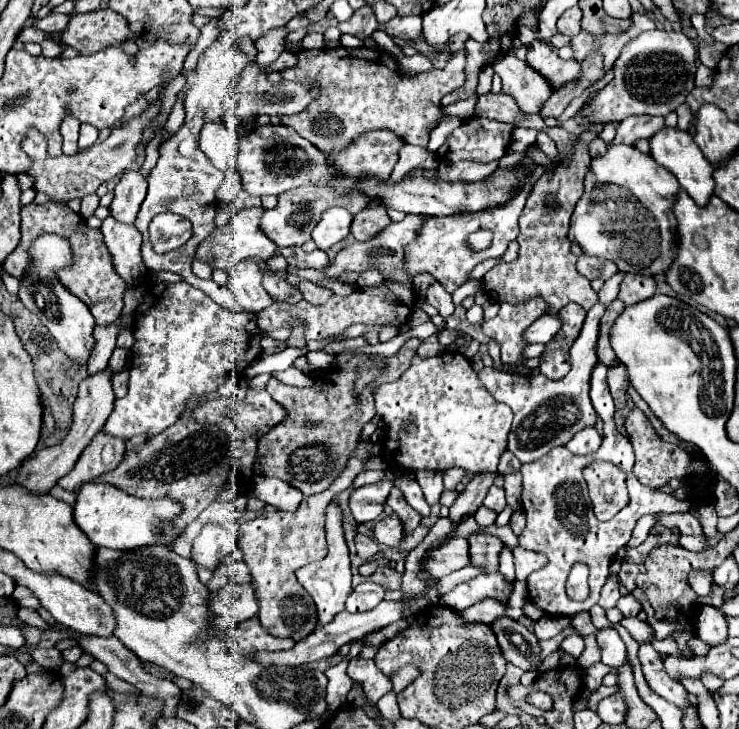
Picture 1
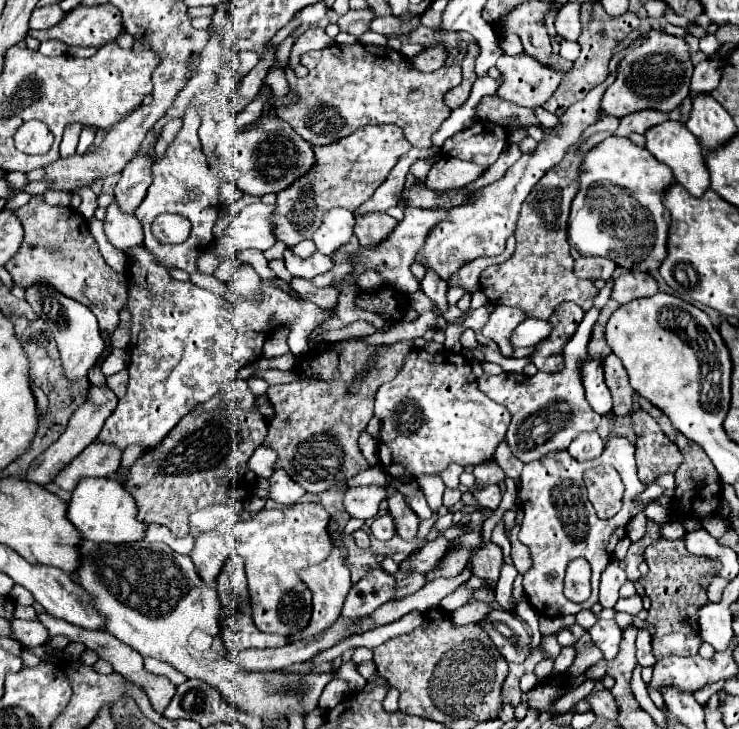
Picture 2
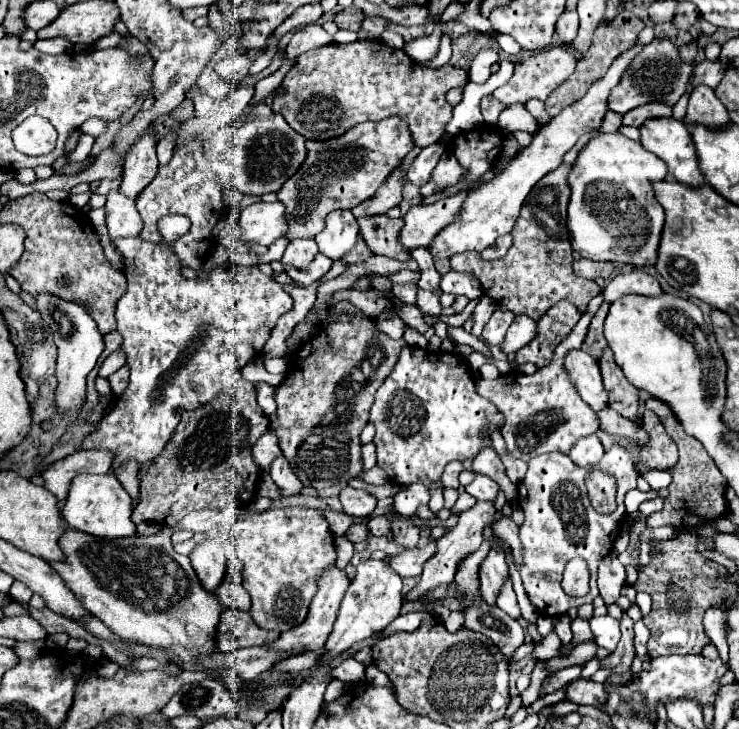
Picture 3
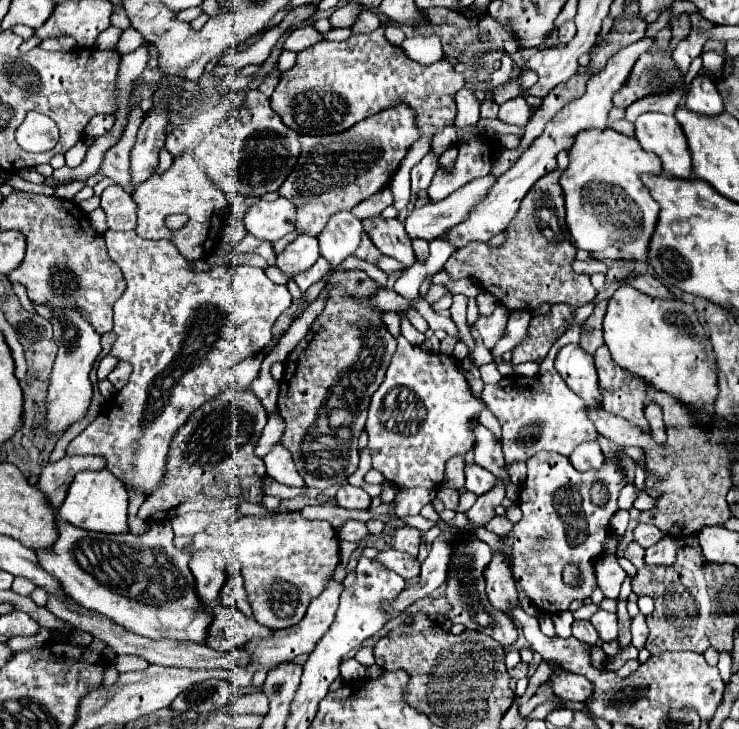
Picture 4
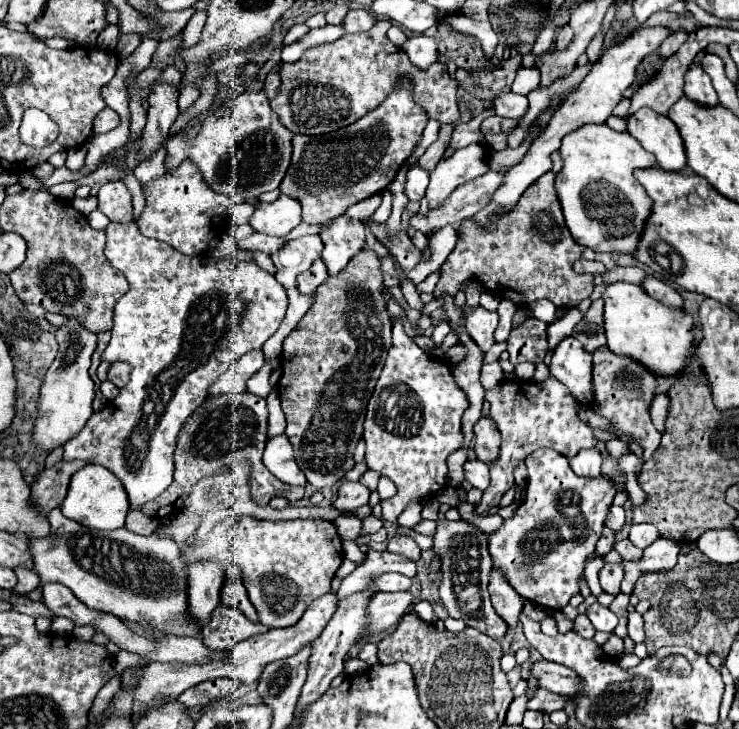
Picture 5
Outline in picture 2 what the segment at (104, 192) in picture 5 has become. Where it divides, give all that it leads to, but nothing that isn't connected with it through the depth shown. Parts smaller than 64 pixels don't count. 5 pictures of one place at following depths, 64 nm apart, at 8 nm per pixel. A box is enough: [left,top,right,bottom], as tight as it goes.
[104,202,144,258]

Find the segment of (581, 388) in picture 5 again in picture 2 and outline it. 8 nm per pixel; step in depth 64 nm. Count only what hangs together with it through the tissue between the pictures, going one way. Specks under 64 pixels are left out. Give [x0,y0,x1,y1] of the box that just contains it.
[582,360,612,414]

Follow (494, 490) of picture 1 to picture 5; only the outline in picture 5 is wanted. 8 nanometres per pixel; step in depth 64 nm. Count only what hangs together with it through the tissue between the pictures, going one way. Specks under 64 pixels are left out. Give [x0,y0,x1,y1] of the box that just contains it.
[464,460,490,492]

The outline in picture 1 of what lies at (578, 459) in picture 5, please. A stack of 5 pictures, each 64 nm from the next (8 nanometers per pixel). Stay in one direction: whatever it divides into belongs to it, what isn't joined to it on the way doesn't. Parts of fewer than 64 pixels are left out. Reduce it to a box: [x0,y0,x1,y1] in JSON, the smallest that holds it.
[566,428,602,454]

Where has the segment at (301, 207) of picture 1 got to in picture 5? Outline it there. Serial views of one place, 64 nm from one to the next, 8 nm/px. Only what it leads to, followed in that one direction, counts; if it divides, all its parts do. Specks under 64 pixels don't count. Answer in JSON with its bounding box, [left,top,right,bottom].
[280,80,426,224]

